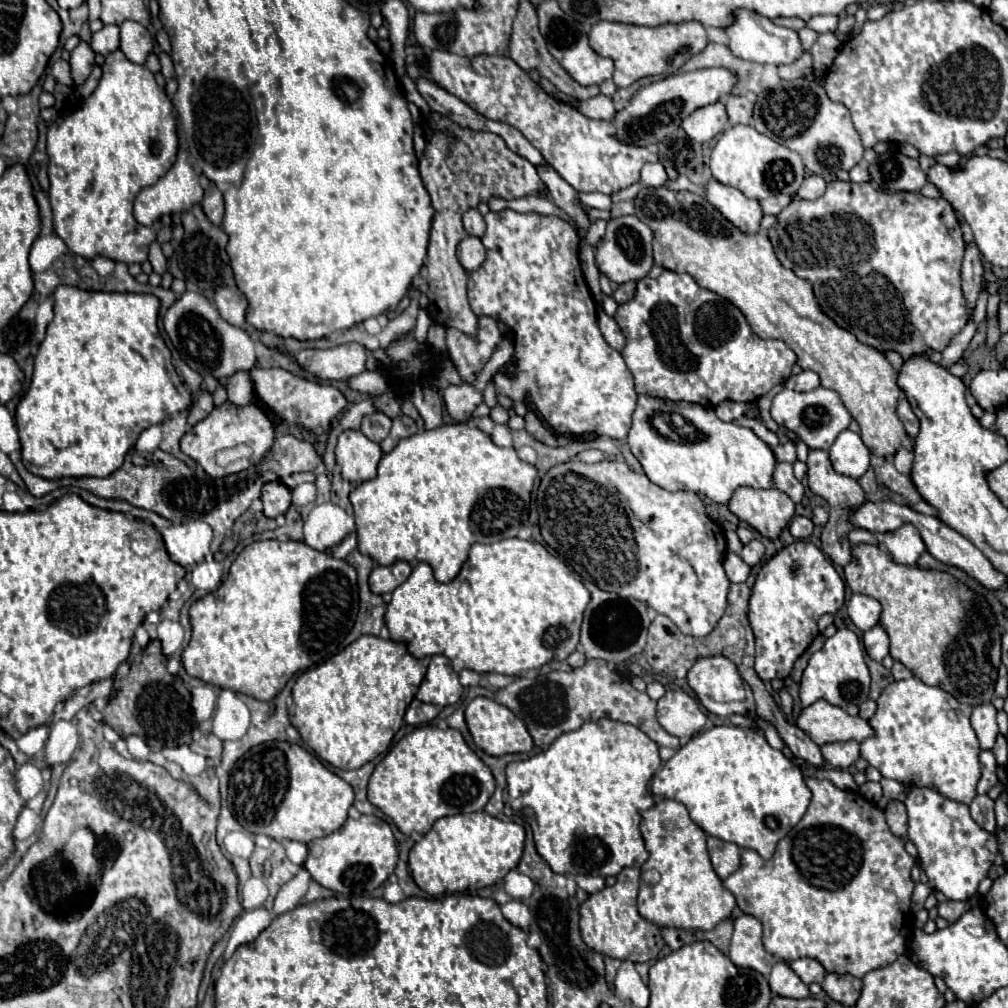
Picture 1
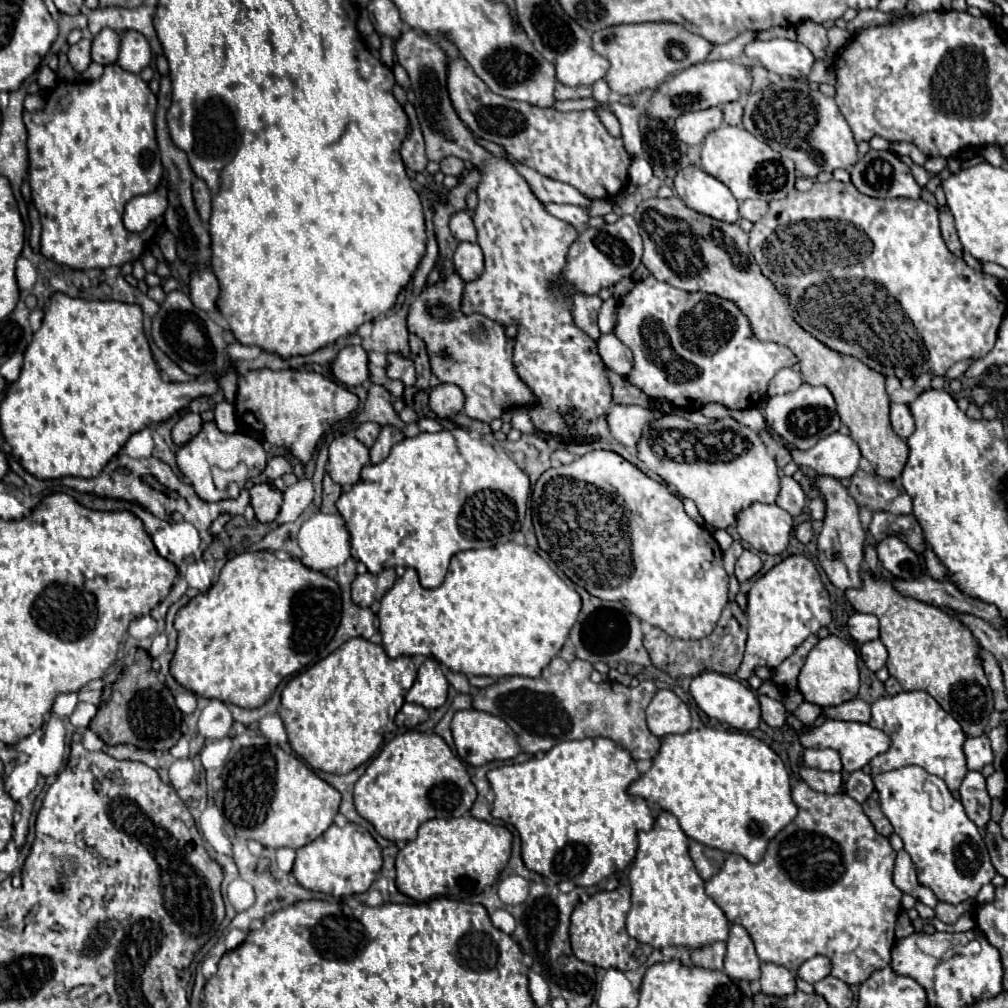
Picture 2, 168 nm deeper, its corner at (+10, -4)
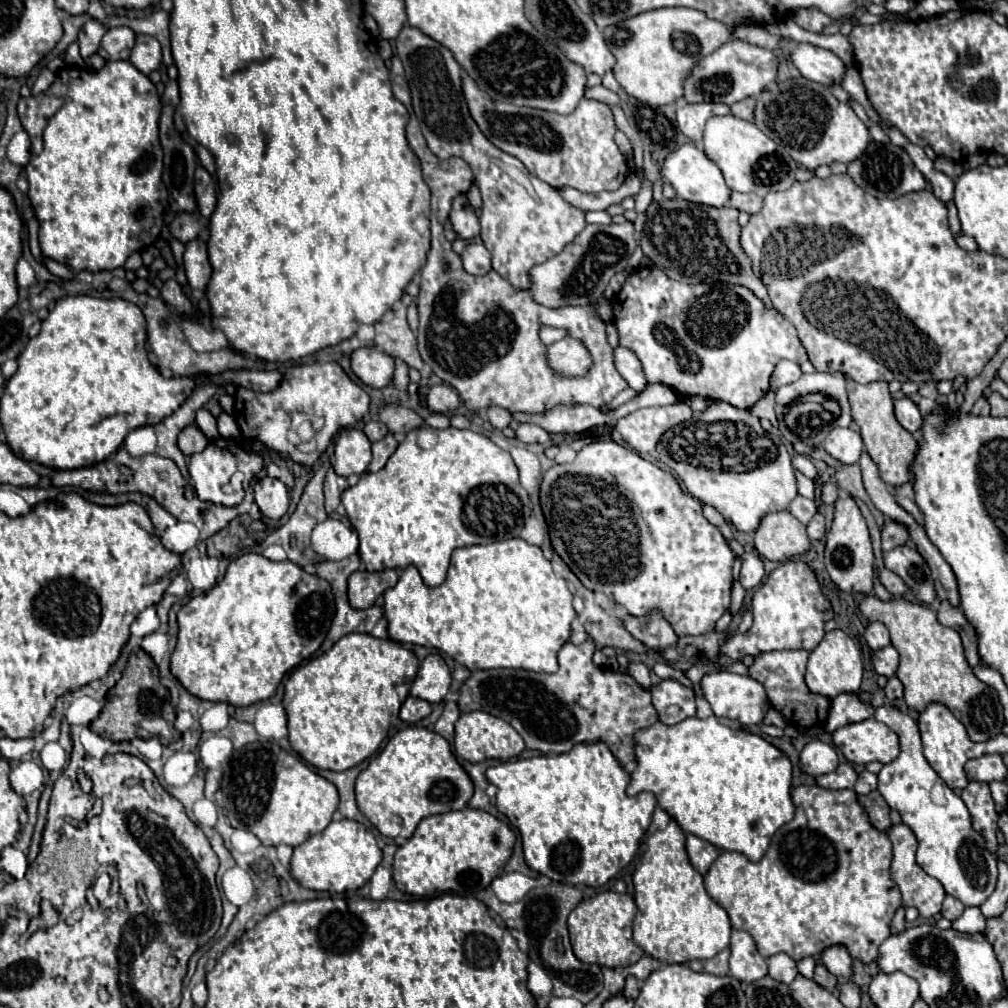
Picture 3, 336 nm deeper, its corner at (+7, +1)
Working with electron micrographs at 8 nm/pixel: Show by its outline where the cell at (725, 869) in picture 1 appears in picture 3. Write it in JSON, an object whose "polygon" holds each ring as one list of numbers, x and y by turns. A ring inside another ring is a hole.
{"polygon":[[687,835,685,839,685,847,687,847,687,855,689,855,689,861,691,865,701,873,705,875,711,867,711,863,717,859,719,851,715,845,711,845,709,841,703,841,695,835]]}

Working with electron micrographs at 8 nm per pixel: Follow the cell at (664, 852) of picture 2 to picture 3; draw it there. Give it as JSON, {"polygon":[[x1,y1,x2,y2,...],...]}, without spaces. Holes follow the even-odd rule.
{"polygon":[[675,821,647,837,647,849,641,857,641,867,633,875,633,885,637,905,633,941,645,955,667,963,689,963,693,959,711,959,729,947,729,915,707,895,703,877,689,863,685,833]]}

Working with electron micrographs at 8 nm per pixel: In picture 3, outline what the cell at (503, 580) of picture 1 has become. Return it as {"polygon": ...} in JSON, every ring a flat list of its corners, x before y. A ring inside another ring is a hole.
{"polygon":[[515,537,515,539,505,539,489,545,473,545,473,547,461,547,455,549,451,555,450,567,447,573,447,579,441,587,427,587,419,575,419,571,409,565,403,569,399,581,395,587,385,591,385,619,389,621,389,637,399,643,413,643,413,645,423,645,423,647,435,647,445,651,449,657,453,657,457,663,465,665,469,671,479,671,479,669,501,669,501,667,511,667,511,669,527,669,527,671,541,671,541,673,555,673,557,671,557,651,569,641,571,635,571,623,577,617,573,609,573,595,567,589,567,581,559,575,555,575,551,563,543,557,541,549,535,545,529,545,527,541]]}

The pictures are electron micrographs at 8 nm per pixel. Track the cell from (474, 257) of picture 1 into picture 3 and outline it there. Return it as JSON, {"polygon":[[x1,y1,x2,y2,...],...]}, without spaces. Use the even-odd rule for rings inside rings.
{"polygon":[[469,243,463,253,463,267,471,275,487,275,491,271,491,253,483,243]]}

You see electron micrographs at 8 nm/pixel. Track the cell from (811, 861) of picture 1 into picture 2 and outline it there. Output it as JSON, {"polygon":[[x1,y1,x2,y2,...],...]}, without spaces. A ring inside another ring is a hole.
{"polygon":[[800,780,792,788,792,798,798,806,798,816,782,832,778,832,778,836,774,836,774,840,770,840,764,858,758,864,752,864,742,856,730,854,726,858,722,870,706,882,706,892,724,910,724,914,730,922,740,924,748,930,748,934,750,934,750,938,756,946,756,954,758,954,760,962,774,962,774,964,780,964,780,966,788,968,790,972,794,972,804,960,810,960,814,956,826,956,832,962,832,972,830,972,832,976,844,980,850,986,862,984,864,980,870,978,872,972,876,972,880,968,886,968,890,964,890,950,892,950,892,944,894,944,894,938,896,938,894,936,894,926,896,926,896,918,898,918,898,912,900,912,900,898,902,898,902,890,896,888,894,880,892,880,896,852,892,850,890,842,874,830,872,822,862,812,862,806,854,798,850,798,848,794,844,794,844,792,840,792,840,794,822,794,822,792,812,790,806,782]]}

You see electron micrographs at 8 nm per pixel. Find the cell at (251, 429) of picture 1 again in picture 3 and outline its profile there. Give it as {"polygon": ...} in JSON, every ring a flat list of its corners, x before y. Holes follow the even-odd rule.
{"polygon":[[215,441,211,443,205,451,201,453,195,453,191,455,189,459,189,473,191,473,191,479,193,479,193,487,199,495,201,501,209,501,209,503,215,503,215,505,223,505,223,507,235,507,243,501,243,493,237,493,237,495,225,495,221,491,221,485,225,483,225,479,229,479,235,471,243,471,249,479,257,473,257,469,263,467,263,459,257,457,257,455,251,455,251,453,245,453,245,451,237,451,237,453,231,453,227,445,223,445,223,441]]}

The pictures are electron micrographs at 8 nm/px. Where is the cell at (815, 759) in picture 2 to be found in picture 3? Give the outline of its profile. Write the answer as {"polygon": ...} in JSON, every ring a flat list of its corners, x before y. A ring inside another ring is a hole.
{"polygon":[[813,739,809,741,803,751,801,751,801,759,799,759,799,767,803,773,811,775,811,777,817,777,817,775,825,775,825,773,831,773,835,771,839,765,839,757,837,757,837,751,819,741,819,739]]}

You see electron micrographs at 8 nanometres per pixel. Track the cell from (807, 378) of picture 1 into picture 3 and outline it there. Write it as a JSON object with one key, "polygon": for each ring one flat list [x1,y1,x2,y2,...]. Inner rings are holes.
{"polygon":[[779,361,773,375,771,375,771,391,777,391,781,385,787,385,787,383,793,383,801,377,801,369,797,363,793,361]]}

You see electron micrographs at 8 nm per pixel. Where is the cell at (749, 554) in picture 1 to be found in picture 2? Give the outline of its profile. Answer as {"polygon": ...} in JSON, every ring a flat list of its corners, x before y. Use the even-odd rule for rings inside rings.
{"polygon":[[744,550,742,556,736,560,736,572,734,574,736,574,738,582,744,582,744,580,752,578,760,568,762,568,762,560,754,552]]}

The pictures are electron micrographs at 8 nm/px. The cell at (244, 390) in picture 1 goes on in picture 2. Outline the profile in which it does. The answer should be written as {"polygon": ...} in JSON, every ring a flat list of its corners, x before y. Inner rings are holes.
{"polygon":[[218,402,214,408,216,414,216,424,222,432,236,432,236,416,234,416,234,406,230,402]]}

